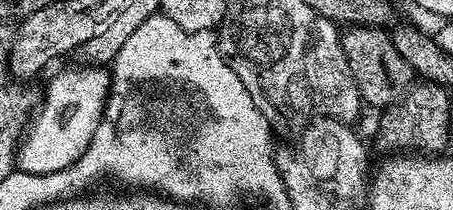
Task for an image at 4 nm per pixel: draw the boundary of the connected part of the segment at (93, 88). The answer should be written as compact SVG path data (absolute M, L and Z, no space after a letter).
M86 65L86 68L68 69L56 74L50 81L46 91L44 103L37 115L31 118L31 125L28 133L21 140L16 151L16 165L21 171L38 175L50 175L64 168L68 168L84 153L87 145L92 139L92 135L104 113L108 90L110 90L109 72L96 65Z

